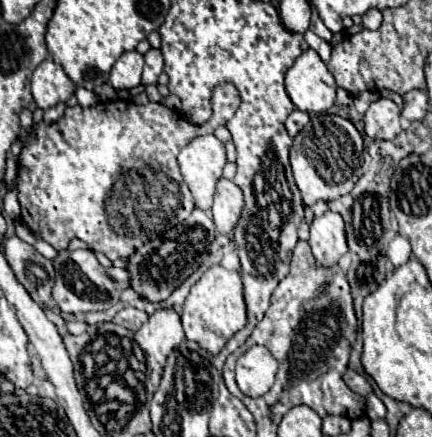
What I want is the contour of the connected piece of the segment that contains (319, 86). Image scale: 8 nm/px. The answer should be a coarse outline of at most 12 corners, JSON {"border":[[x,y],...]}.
{"border":[[308,48],[286,72],[286,92],[304,112],[326,112],[336,82]]}

